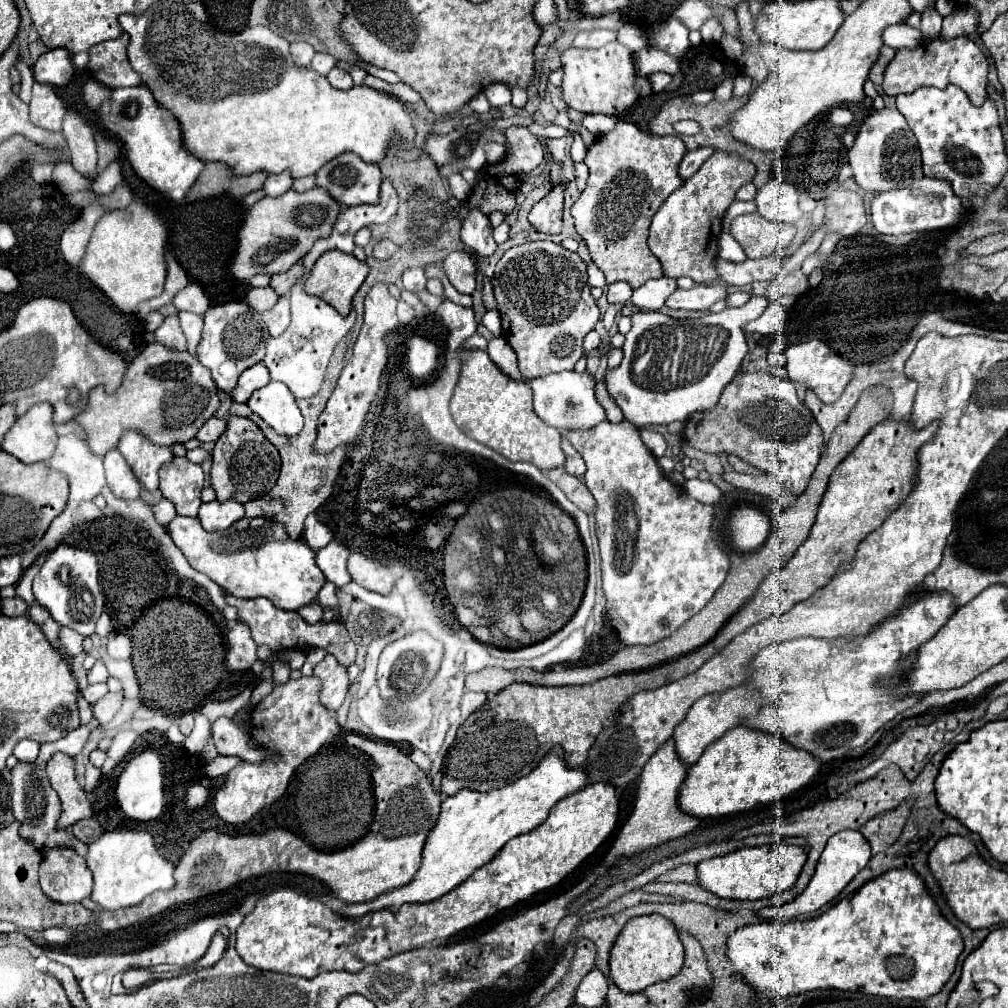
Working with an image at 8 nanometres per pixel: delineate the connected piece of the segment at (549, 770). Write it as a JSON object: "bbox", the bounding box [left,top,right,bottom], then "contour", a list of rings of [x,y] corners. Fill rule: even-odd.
{"bbox":[338,746,588,920],"contour":[[[554,746],[544,760],[522,780],[516,780],[514,784],[508,784],[506,788],[498,788],[492,792],[472,792],[472,790],[460,790],[454,796],[448,796],[440,804],[440,816],[430,830],[430,836],[426,838],[424,850],[422,850],[422,864],[404,888],[394,888],[390,892],[384,892],[382,896],[362,902],[362,904],[346,904],[338,910],[340,916],[346,916],[346,920],[356,920],[358,916],[364,916],[366,912],[378,912],[378,910],[390,910],[398,912],[402,904],[426,904],[432,902],[458,884],[462,884],[472,872],[486,866],[508,840],[514,836],[526,834],[534,828],[538,828],[546,818],[552,806],[578,792],[588,784],[588,776],[582,770],[570,770],[564,764],[564,752],[560,746]]]}

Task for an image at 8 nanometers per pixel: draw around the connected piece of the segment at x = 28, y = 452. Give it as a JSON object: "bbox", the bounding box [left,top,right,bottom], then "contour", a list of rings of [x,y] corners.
{"bbox":[2,404,56,464],"contour":[[[34,404],[2,440],[2,450],[16,456],[24,464],[50,460],[56,448],[56,430],[50,404]]]}

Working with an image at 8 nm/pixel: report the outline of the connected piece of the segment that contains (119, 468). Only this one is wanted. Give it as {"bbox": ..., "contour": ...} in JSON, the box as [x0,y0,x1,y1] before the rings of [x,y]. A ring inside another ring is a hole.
{"bbox":[104,450,140,500],"contour":[[[110,450],[104,456],[104,468],[106,468],[106,482],[116,498],[136,500],[140,496],[138,478],[134,476],[132,468],[118,450]]]}

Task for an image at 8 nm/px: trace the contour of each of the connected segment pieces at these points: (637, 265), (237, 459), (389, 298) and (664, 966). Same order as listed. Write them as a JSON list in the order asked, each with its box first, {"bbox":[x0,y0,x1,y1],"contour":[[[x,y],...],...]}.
[{"bbox":[570,120,686,288],"contour":[[[618,120],[612,132],[596,138],[590,146],[584,160],[590,168],[588,186],[570,212],[576,232],[586,242],[608,284],[622,280],[638,288],[646,280],[662,276],[662,266],[646,244],[648,226],[656,208],[682,184],[678,164],[684,154],[686,148],[680,138],[648,134],[626,120]]]},{"bbox":[210,416,280,504],"contour":[[[230,416],[226,432],[218,438],[212,450],[212,470],[210,470],[210,486],[216,490],[220,502],[238,500],[246,504],[254,498],[264,496],[274,488],[276,478],[280,474],[280,454],[266,440],[262,430],[250,420],[242,416]]]},{"bbox":[314,282,398,454],"contour":[[[378,282],[370,288],[366,294],[366,312],[364,312],[364,326],[360,330],[360,336],[354,344],[354,354],[346,368],[342,370],[338,384],[328,398],[328,404],[324,412],[318,418],[318,436],[314,440],[314,450],[318,454],[330,454],[334,448],[342,444],[352,444],[356,434],[360,432],[366,412],[372,404],[372,400],[378,394],[380,378],[384,372],[384,366],[388,362],[388,348],[386,348],[386,334],[398,326],[396,316],[396,304],[398,300],[390,294],[388,286],[384,282]]]},{"bbox":[610,914,684,994],"contour":[[[648,914],[628,920],[622,934],[616,938],[616,944],[610,954],[610,978],[622,992],[634,994],[656,982],[670,980],[680,972],[682,964],[684,944],[678,936],[676,926],[660,914]]]}]

